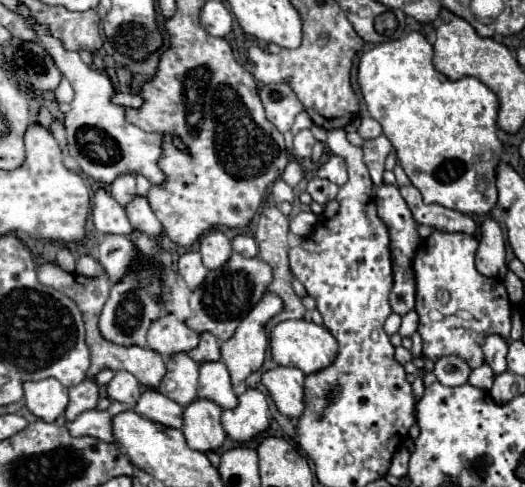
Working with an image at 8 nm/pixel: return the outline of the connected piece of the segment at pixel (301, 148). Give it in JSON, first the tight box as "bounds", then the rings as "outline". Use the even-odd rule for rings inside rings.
{"bounds":[292,129,316,159],"outline":[[[304,129],[298,135],[294,135],[292,159],[310,159],[310,153],[312,153],[314,143],[316,143],[316,139],[314,139],[314,135],[312,135],[310,129]]]}

